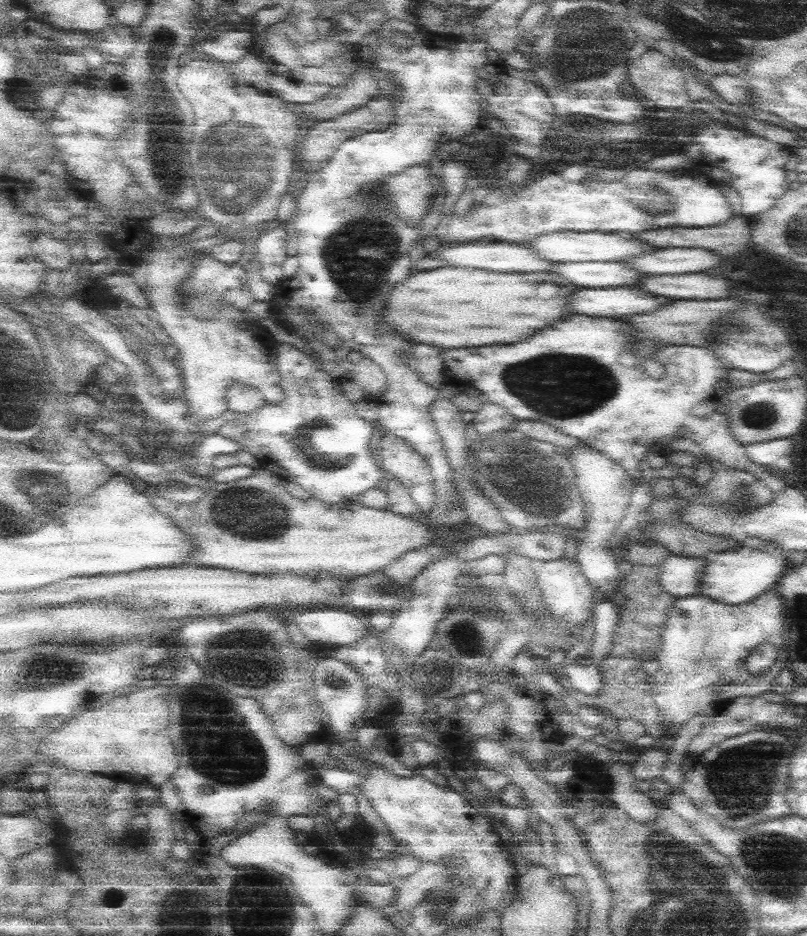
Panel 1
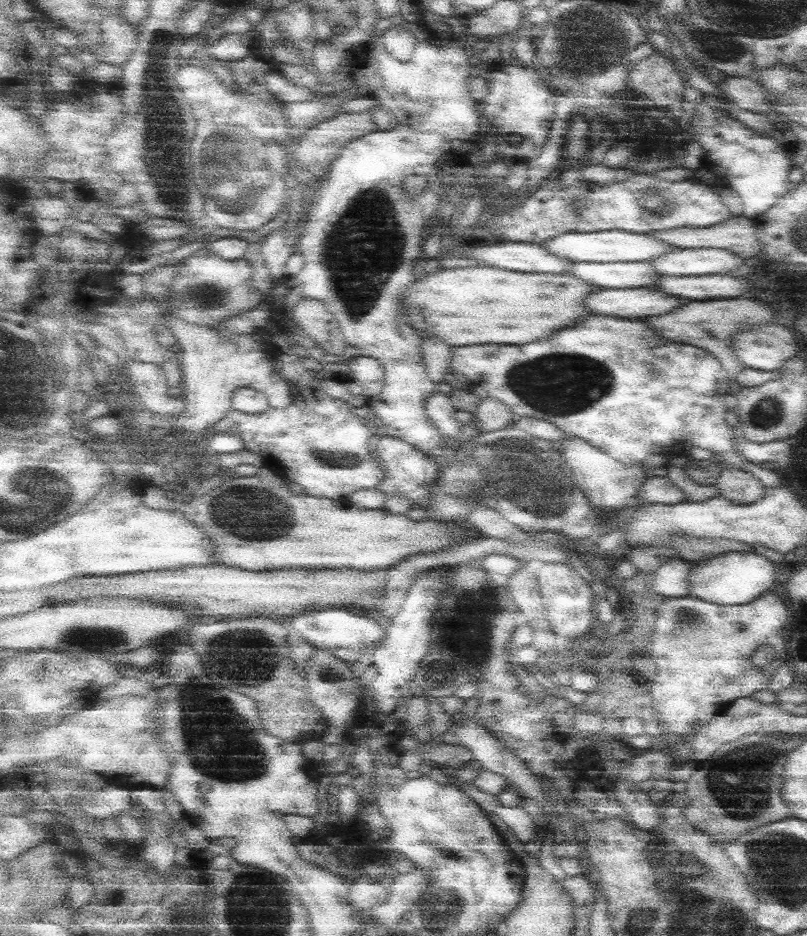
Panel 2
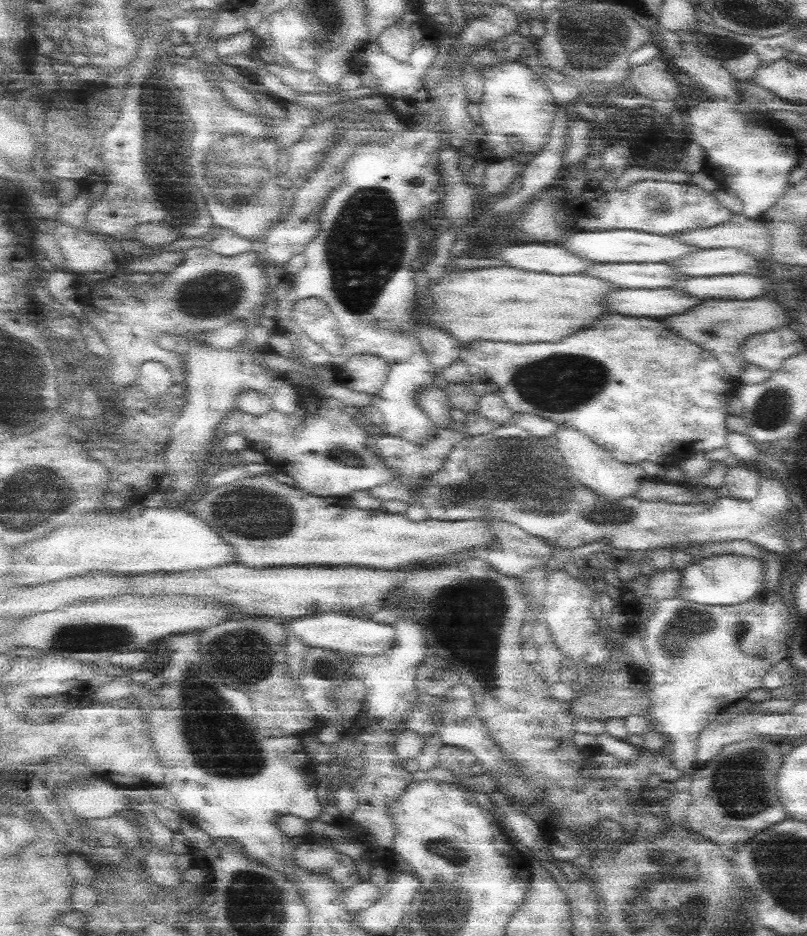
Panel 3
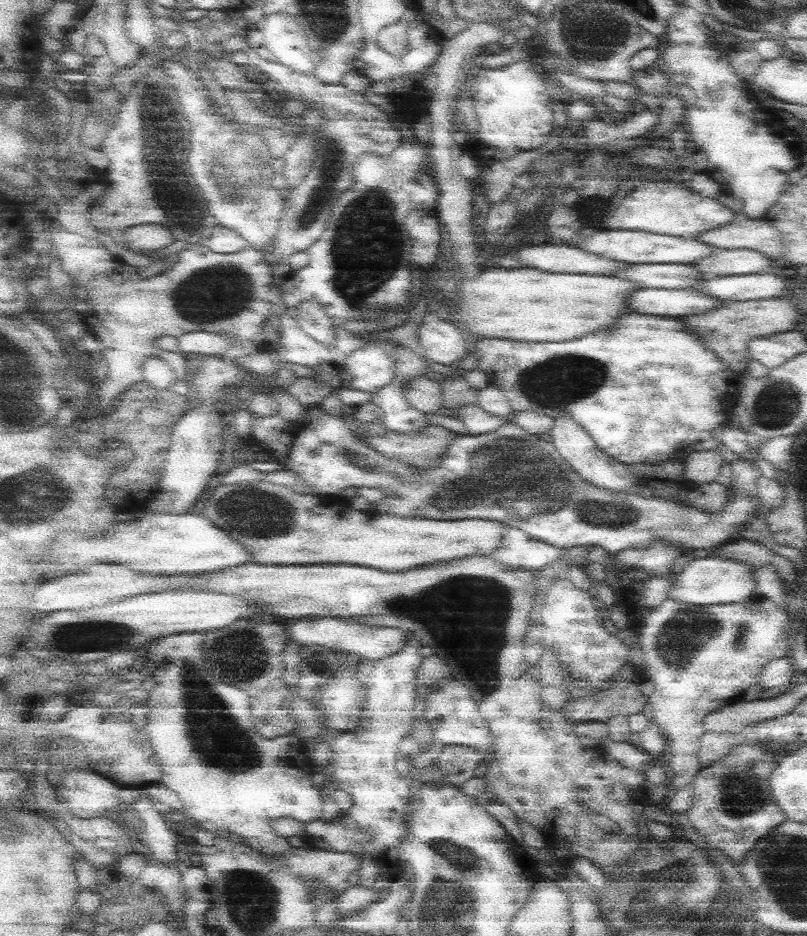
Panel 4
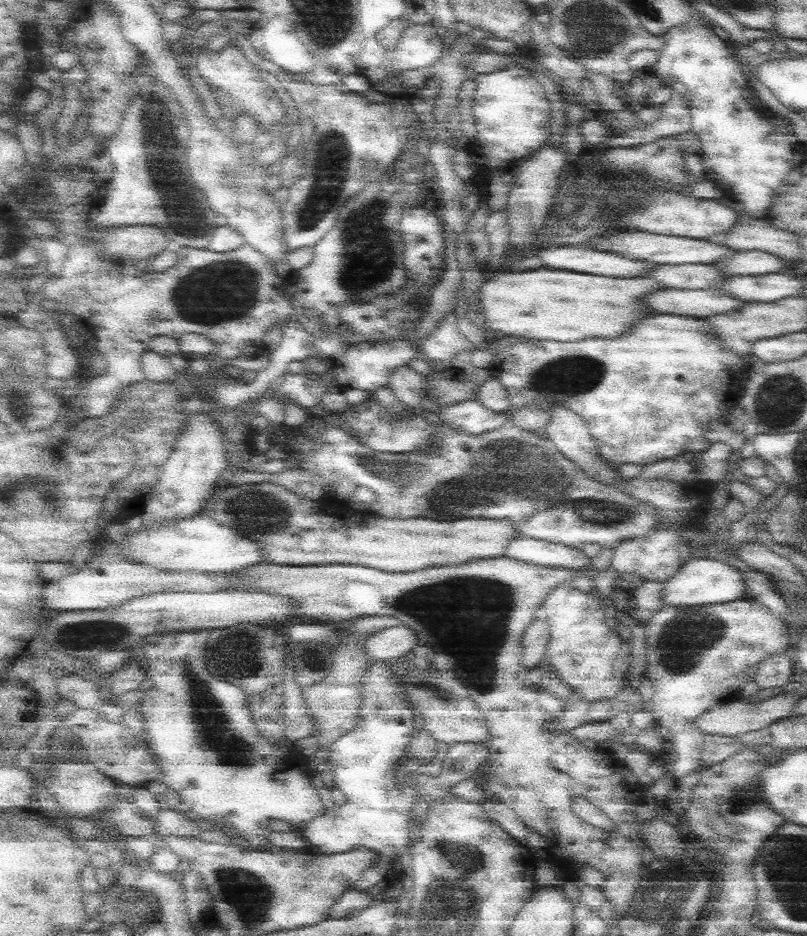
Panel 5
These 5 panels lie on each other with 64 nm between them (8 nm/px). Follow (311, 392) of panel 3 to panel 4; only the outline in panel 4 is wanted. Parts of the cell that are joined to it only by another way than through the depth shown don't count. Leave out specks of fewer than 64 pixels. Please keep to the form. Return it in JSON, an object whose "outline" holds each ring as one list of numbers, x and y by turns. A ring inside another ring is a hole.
{"outline":[[317,404,312,408,307,408,306,414,294,422,286,422,279,414,261,417,259,421,255,421,254,417,252,417,251,432,252,437,258,441,258,446,264,448,264,451,270,454,272,460,279,462,285,470,292,470,294,471,294,474,298,474,306,486,310,486,310,490,314,490,317,495,338,496,339,494,342,494,342,490,346,490,346,488,350,488,350,486,354,486,355,489,381,489,384,491,384,493,386,493,386,496,377,501,376,504,373,504,371,510,372,513,379,513,382,515,390,514,400,517,414,517,416,511,418,511,418,513,423,514,423,517,434,518,434,520,452,521,463,520,466,518,494,520,502,522,504,525,508,525,513,528,520,528,529,533,531,537,548,541,551,545,563,549,572,548,572,546,590,546,590,544,592,544,593,546,600,545,605,548,608,553,615,555,619,550,630,547,644,548,650,543,653,543,656,539,666,539,667,541,674,543,676,546,684,548,685,551,691,551,697,548,716,547,720,543,724,544,728,542,729,538,736,535,741,535,743,538,745,538,747,536,747,532,752,529,753,522,756,522,758,519,762,518,762,515,756,515,756,512,759,509,758,506,762,504,767,505,767,507,771,506,771,508,769,508,770,514,771,512,774,512,774,510,778,510,778,507,782,503,786,502,784,484,780,484,776,478,771,480,762,476,757,480,757,497,759,501,750,500,744,494,738,493,735,494,734,501,728,500,728,503,725,504,725,507,722,508,720,513,704,513,704,511,700,510,700,508,696,506,692,506,692,504,683,506,682,503,664,501,664,499,658,499,656,497,644,498,644,496,639,496,636,491,628,492,628,494,626,494,626,492,622,494,614,494,613,492,610,492,610,490,604,490,604,488,598,488,598,486,592,486,590,482,586,482,582,476,578,476,578,474,574,472,572,466,570,466,570,464,568,464,568,462,566,462,566,460,564,460,564,458,559,454,555,448,555,445,552,444,552,440,548,436,543,437,541,435,530,434,521,426,518,426,512,418,500,426,498,430,494,430,494,432,487,432,486,434,479,434,478,436,469,435,467,432,456,435,453,438,453,441,450,443,450,450,444,454,442,462,440,462,438,466,430,468,430,470,418,470,418,468,414,468,410,462,402,462,402,460,390,460,390,458,386,458,382,452,378,452,378,450,375,450,371,446,365,432,361,431,350,418,341,412,338,412,337,414,332,413,324,409,321,404]]}

